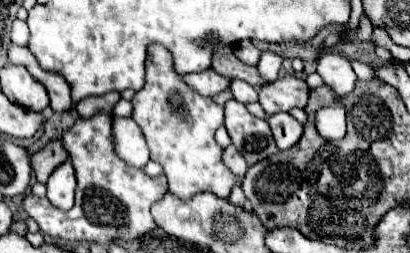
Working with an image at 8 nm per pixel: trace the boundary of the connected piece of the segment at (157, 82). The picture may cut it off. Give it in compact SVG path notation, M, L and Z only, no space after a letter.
M152 44L148 50L150 54L146 60L146 84L132 98L134 104L132 118L142 128L142 134L150 148L150 160L162 164L170 192L174 196L180 196L180 200L188 200L198 192L214 192L216 196L228 198L232 186L240 184L240 180L222 164L222 148L214 140L214 132L224 124L224 108L218 106L212 98L204 98L196 92L190 92L186 84L180 82L180 76L172 68L172 56L164 46Z

